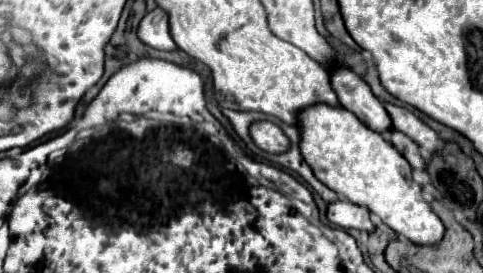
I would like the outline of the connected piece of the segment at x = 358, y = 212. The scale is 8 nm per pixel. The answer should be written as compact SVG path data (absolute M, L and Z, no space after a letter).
M345 199L327 205L327 219L343 229L365 229L369 233L375 229L369 219L369 209Z

